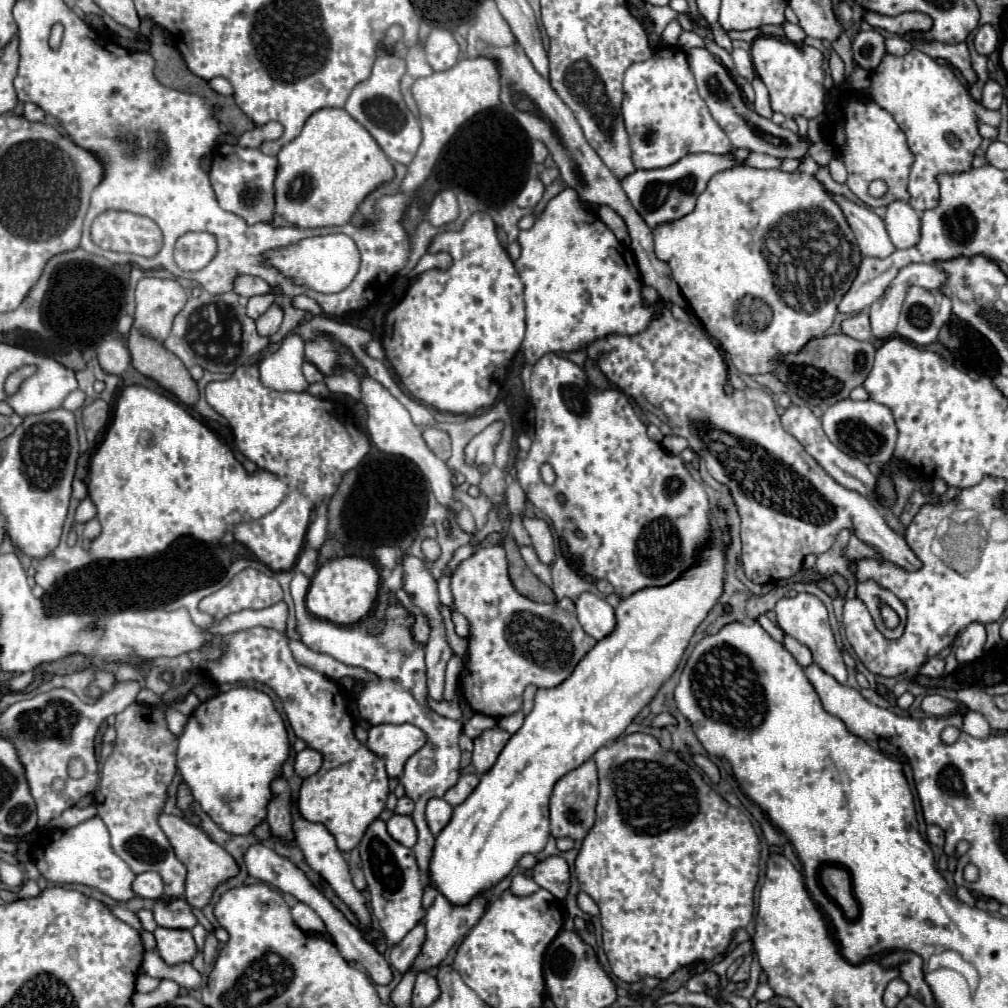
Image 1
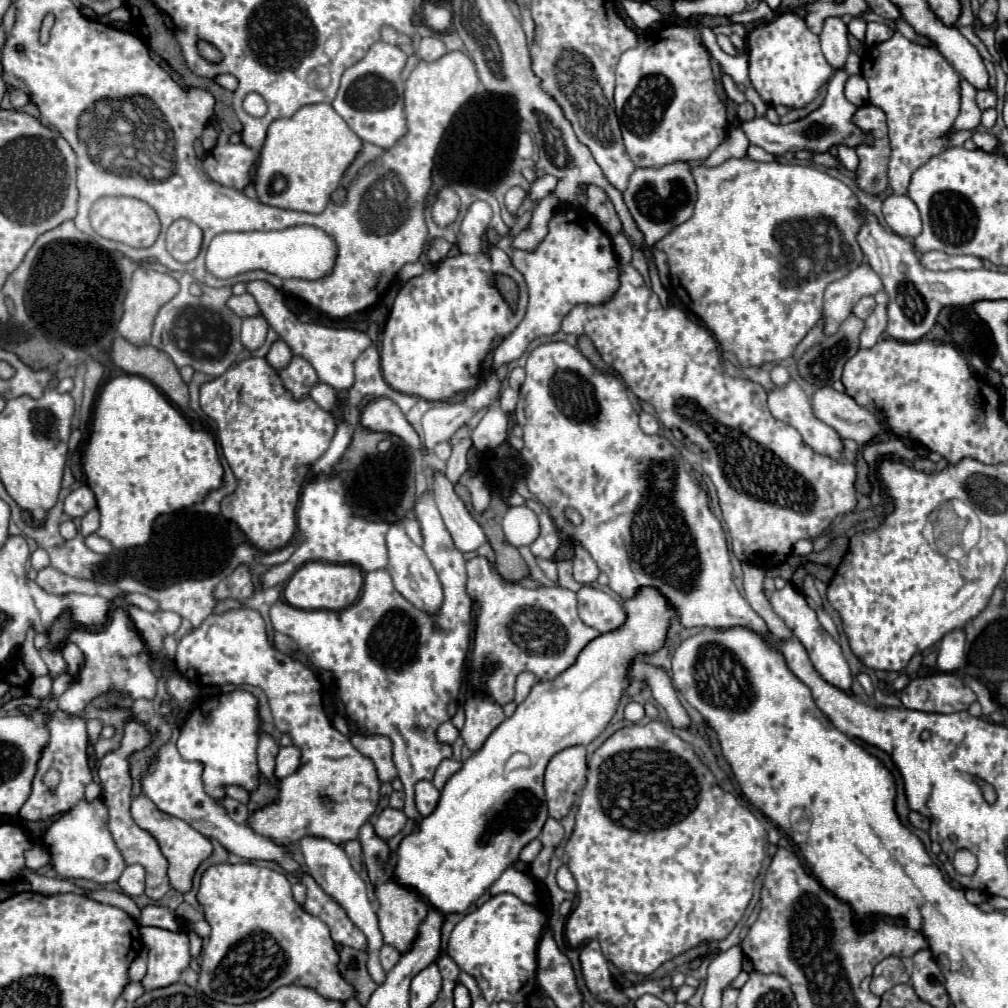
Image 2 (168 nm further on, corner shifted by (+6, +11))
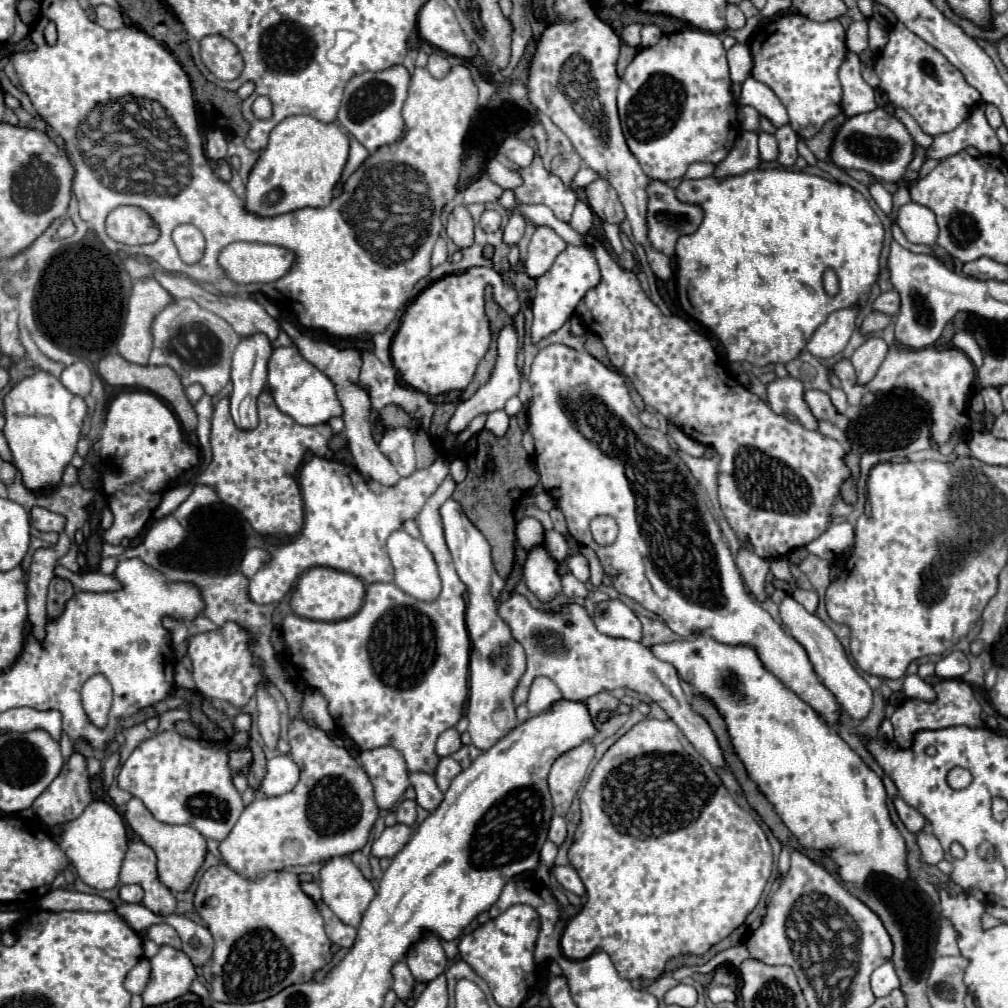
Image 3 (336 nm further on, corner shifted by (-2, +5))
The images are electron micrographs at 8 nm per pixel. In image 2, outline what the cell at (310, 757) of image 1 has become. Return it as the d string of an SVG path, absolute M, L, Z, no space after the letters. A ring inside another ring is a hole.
M284 746L278 752L276 758L276 778L286 778L288 774L296 772L296 768L300 766L300 750L296 746Z

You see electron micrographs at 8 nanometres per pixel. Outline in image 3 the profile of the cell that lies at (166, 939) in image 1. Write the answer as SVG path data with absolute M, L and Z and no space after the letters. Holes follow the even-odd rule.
M160 946L160 952L150 958L150 964L150 982L142 992L144 1006L158 1006L184 996L196 978L190 958L170 946Z

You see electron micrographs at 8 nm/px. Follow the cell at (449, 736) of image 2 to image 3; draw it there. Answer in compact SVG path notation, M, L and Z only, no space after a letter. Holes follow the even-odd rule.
M450 728L450 730L442 732L440 738L436 740L436 754L438 756L450 756L450 754L454 754L460 748L462 748L460 732L456 728Z

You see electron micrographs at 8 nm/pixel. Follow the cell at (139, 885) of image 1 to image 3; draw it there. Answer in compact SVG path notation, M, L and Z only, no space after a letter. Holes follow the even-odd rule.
M132 884L132 886L120 886L120 898L122 898L122 902L134 904L134 902L140 902L142 896L144 896L144 890L140 886L136 886L136 884Z

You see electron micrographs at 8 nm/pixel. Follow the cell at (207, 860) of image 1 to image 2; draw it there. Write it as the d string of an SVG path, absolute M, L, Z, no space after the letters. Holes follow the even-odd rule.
M138 796L132 800L132 818L134 822L148 830L160 844L162 848L162 854L168 858L170 862L170 868L168 868L168 878L170 878L170 886L174 886L178 892L190 892L192 888L192 876L194 872L198 870L198 866L208 858L212 856L212 842L202 836L198 830L194 830L188 822L180 820L180 818L174 818L166 812L160 812L156 808L156 804L152 804L152 800L148 800L146 796Z

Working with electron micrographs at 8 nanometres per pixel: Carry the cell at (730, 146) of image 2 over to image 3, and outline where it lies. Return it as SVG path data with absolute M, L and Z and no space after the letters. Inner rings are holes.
M696 162L688 168L688 172L684 174L684 178L690 178L690 180L698 180L698 178L706 178L706 176L712 176L714 174L714 164L702 164L702 162Z

